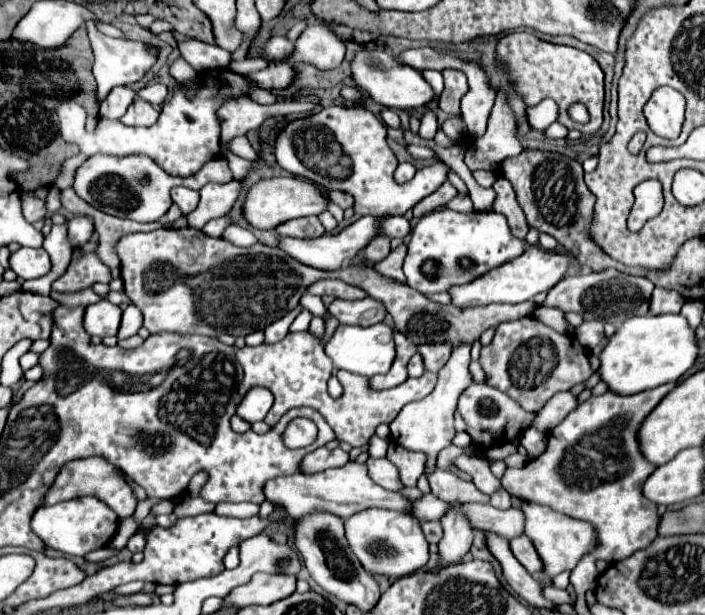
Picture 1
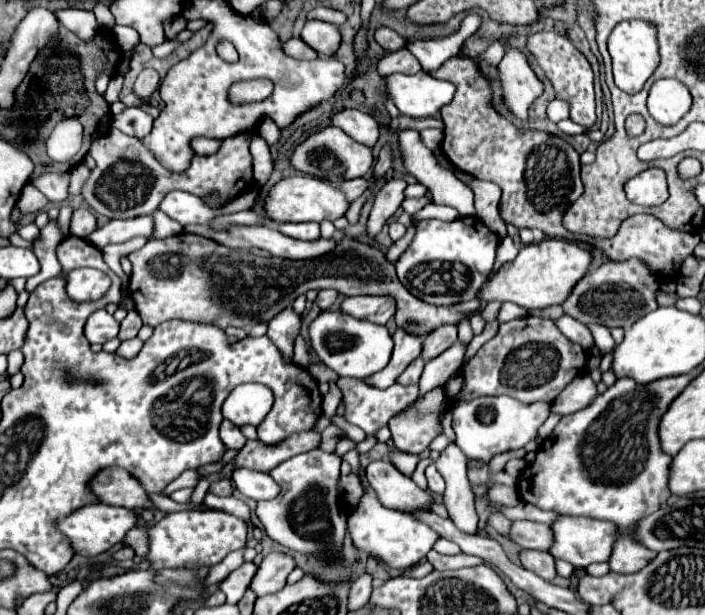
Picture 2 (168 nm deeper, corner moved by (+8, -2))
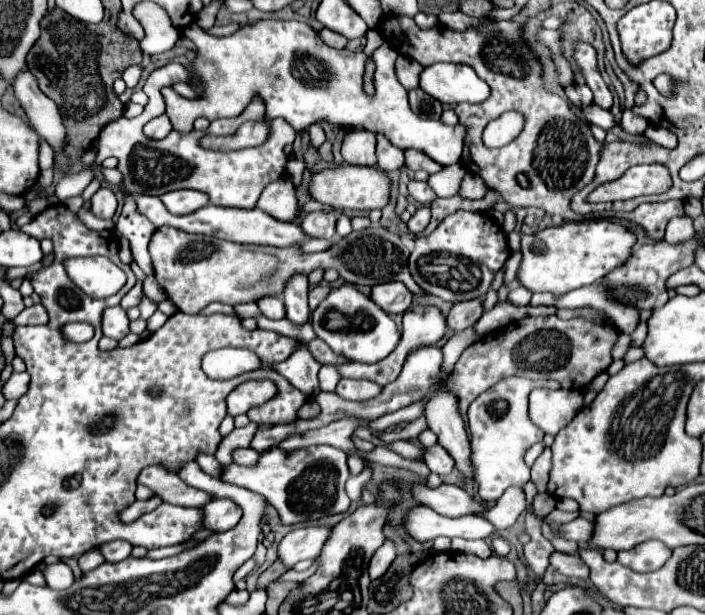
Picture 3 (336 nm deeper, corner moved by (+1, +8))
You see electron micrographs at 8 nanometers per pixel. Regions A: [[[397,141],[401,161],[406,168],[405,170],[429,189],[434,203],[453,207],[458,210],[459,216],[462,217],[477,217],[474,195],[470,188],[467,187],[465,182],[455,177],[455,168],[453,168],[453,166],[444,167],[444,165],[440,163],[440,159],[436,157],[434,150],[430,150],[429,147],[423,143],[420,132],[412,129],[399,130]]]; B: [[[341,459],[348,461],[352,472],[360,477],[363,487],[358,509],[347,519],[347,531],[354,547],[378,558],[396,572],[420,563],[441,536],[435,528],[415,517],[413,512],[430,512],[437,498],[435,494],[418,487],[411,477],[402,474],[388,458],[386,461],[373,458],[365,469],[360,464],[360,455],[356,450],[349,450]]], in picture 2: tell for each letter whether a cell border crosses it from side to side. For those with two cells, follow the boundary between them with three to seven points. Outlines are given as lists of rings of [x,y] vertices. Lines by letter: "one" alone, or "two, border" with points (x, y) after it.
A: one
B: two, border (365, 469), (366, 479), (373, 488), (377, 498), (385, 506), (409, 511), (412, 514)

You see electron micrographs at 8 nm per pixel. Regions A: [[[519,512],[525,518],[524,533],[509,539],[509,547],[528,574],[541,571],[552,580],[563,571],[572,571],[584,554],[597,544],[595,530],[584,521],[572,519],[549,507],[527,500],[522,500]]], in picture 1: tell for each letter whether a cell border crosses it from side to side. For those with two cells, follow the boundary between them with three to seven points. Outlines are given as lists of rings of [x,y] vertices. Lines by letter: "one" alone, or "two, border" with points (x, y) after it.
A: two, border (523, 533), (535, 549), (536, 556), (540, 561), (541, 570)

